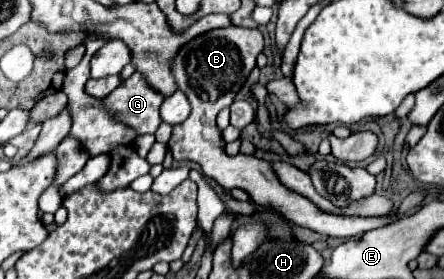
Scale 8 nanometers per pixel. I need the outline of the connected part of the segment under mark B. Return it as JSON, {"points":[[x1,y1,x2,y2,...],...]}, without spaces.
{"points":[[223,27,213,29,211,33,205,33,203,37,195,37,195,41,187,43,179,55,173,61,173,73,177,77,179,89,187,95,191,103,191,115,173,127,169,149,173,153,173,159,185,159,195,161,201,165,203,175,215,179,225,189,243,189,249,193,251,201,255,205,267,205,271,211,277,211,281,217,285,217,291,223,297,223,301,227,313,229,327,237,355,237,363,235,371,229,385,227,393,221,397,221,397,215,389,217,351,217,351,215,335,215,325,213,317,205,313,205,307,197,287,189,275,175,273,167,267,161,255,159,251,155,235,155,229,157,225,153,225,141,221,137,221,131,217,129,215,117,223,107,229,107,233,103,235,93,245,83,247,75,255,67,257,55,263,51,263,33,257,29,245,29,245,27]]}

